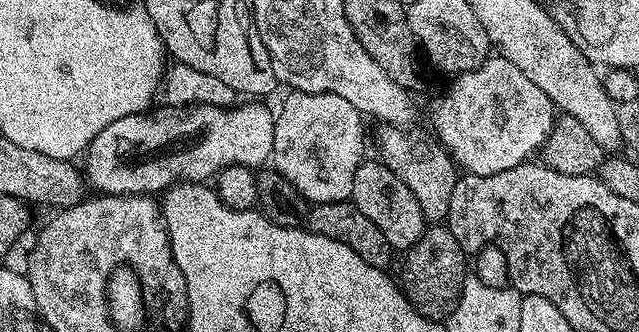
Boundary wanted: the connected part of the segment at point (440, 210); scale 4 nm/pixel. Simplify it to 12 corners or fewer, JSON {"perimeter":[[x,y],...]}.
{"perimeter":[[383,125],[378,158],[443,221],[457,165],[433,139]]}

